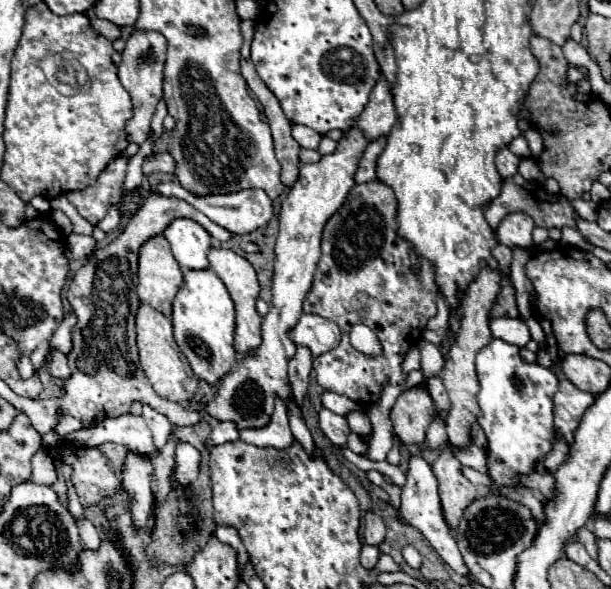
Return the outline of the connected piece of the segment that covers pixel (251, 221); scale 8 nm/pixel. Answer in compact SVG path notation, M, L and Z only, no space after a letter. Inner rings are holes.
M169 181L169 183L159 183L159 185L151 187L149 193L159 193L163 197L179 197L179 199L187 201L189 205L193 205L195 209L199 209L201 213L205 213L213 223L225 227L229 233L235 233L235 235L245 235L245 233L251 233L251 231L263 227L273 215L273 201L269 205L269 197L263 189L243 189L237 193L217 193L217 195L203 197L203 195L195 195L195 193L183 189L177 181Z

